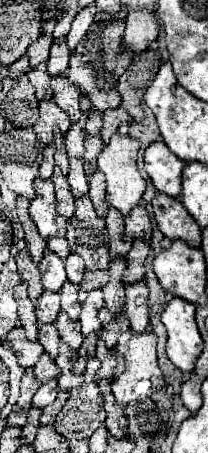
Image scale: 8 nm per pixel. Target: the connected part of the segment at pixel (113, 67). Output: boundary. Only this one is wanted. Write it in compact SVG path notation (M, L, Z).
M114 20L106 24L94 22L82 42L76 46L74 54L70 56L70 68L68 78L70 82L80 86L80 92L86 94L92 100L92 106L98 112L118 108L120 106L120 94L118 94L118 78L128 70L132 62L132 50L122 46L122 32L124 32L124 20Z

